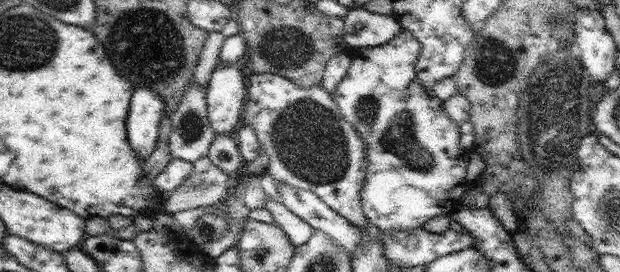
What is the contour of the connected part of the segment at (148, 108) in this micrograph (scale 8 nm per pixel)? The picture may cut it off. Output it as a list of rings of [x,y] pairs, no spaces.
[[[137,87],[131,97],[127,133],[129,144],[141,162],[144,162],[155,149],[164,116],[166,114],[163,97],[149,87]]]

